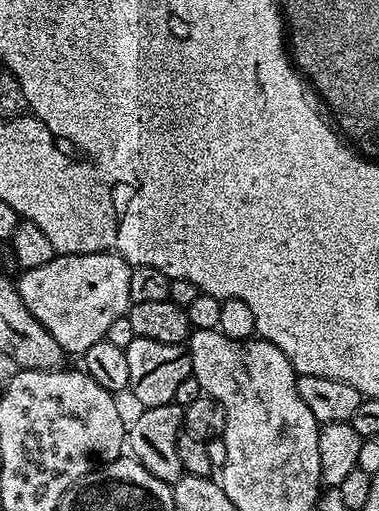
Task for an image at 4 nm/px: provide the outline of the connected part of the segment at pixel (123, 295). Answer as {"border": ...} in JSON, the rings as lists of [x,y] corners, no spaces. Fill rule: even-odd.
{"border":[[[98,251],[92,255],[56,255],[53,261],[37,269],[29,269],[17,279],[19,296],[25,301],[25,309],[49,329],[53,341],[61,345],[68,356],[82,356],[89,345],[107,338],[109,325],[117,317],[126,315],[129,297],[131,264],[120,255]]]}

